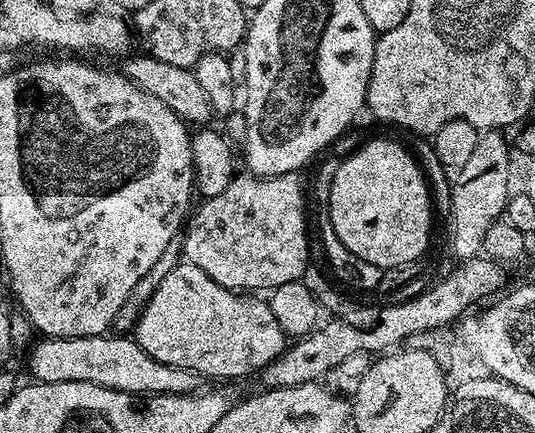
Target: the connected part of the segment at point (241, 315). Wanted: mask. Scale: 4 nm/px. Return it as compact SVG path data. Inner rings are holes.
M179 263L174 270L169 271L168 275L164 275L159 286L156 287L155 293L148 299L146 305L142 309L142 313L138 317L137 325L133 328L132 333L136 338L140 347L144 347L144 351L148 351L148 355L152 355L152 359L156 359L160 363L168 363L172 367L180 367L181 369L191 369L193 373L206 377L246 377L249 373L254 375L261 374L262 368L274 360L288 348L288 338L284 330L280 327L280 323L276 323L276 315L272 315L269 304L265 300L257 301L257 296L243 295L241 292L225 289L220 287L220 283L216 283L212 279L208 279L208 275L204 275L204 271L200 271L200 267L189 263Z

